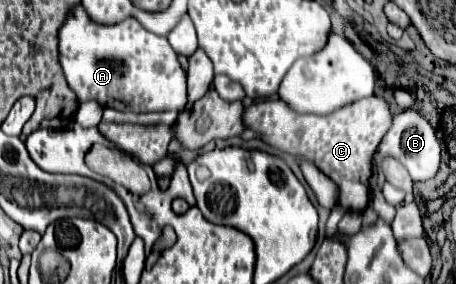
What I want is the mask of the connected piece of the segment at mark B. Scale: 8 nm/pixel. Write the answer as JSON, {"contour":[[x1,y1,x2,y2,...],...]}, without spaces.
{"contour":[[406,109,394,117,394,123,392,123,390,131,386,133,386,137,382,139,382,143,374,155,374,161,378,161,382,155,390,155,390,157,398,159,408,169,408,173,414,181,428,181,436,175,438,165,440,165,440,143,436,139,436,131,430,127,430,123,416,111]]}

